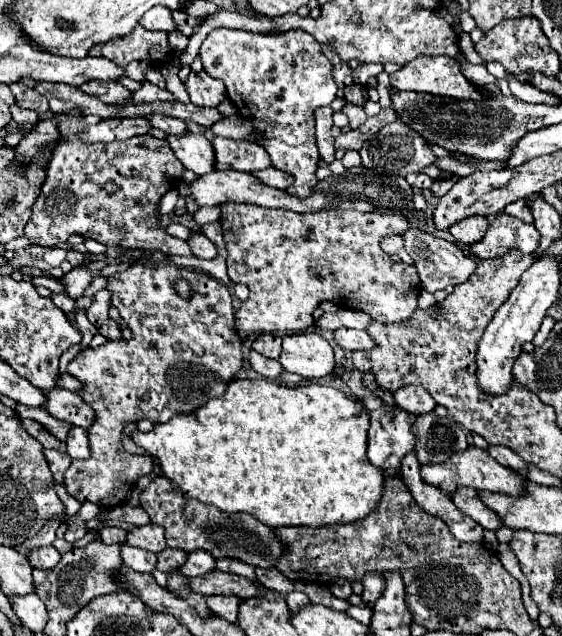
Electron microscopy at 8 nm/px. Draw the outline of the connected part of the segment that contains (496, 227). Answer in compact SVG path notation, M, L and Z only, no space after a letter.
M503 213L491 221L487 235L479 243L471 245L471 251L475 257L495 259L499 255L507 255L507 251L511 249L519 249L529 255L537 249L537 245L539 231L535 231L533 225Z

